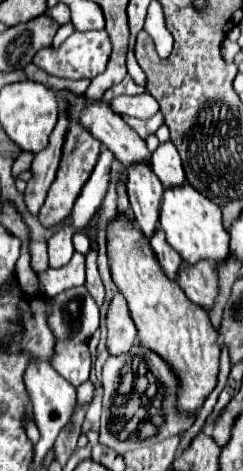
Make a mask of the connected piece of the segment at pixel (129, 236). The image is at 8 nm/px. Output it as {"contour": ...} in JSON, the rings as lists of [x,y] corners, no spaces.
{"contour":[[[119,217],[111,221],[107,237],[107,253],[113,281],[117,289],[125,295],[127,305],[131,309],[131,317],[139,331],[137,335],[139,345],[157,353],[177,375],[179,413],[187,415],[197,413],[199,407],[209,397],[209,393],[215,389],[219,373],[219,351],[221,351],[217,343],[219,335],[215,333],[207,311],[199,309],[199,305],[189,303],[187,297],[183,297],[177,283],[167,281],[167,277],[163,277],[163,271],[155,261],[147,237],[139,233],[135,221],[131,225],[119,221]]]}

